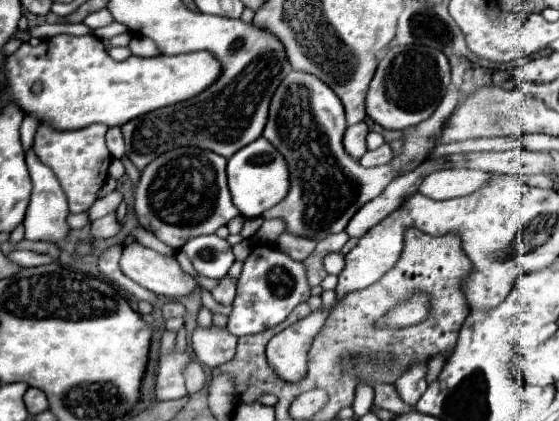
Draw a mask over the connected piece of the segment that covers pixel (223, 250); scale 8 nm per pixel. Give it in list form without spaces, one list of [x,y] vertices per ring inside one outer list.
[[[216,235],[194,237],[180,251],[188,255],[200,275],[210,279],[222,279],[234,263],[232,247],[226,243],[226,239]]]

